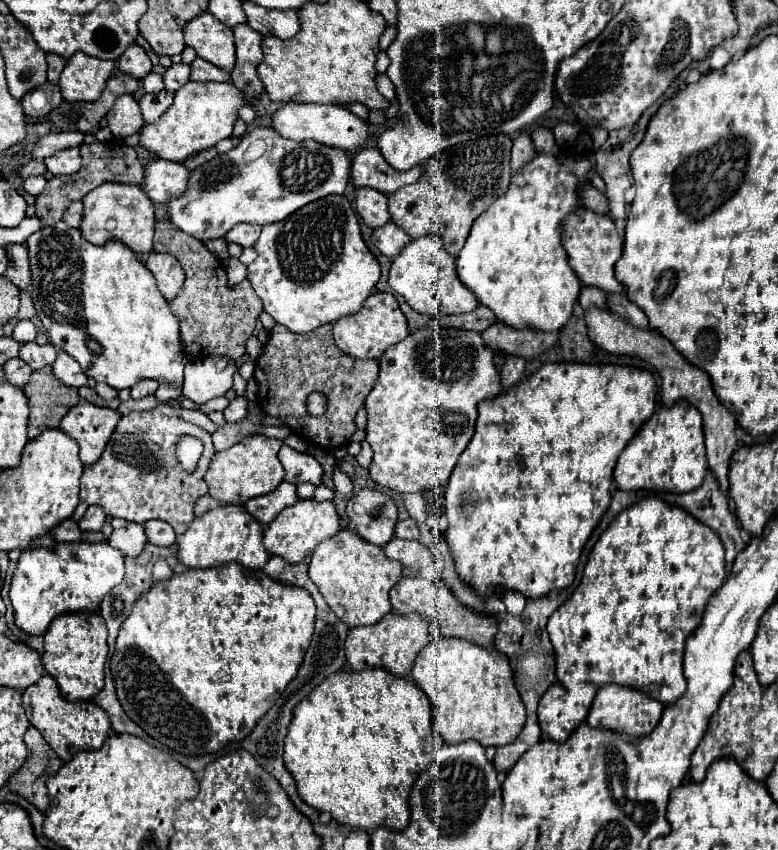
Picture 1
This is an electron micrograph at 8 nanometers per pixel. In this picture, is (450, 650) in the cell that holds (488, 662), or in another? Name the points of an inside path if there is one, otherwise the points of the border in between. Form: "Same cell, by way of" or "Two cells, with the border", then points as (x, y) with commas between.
Same cell, by way of (487, 661), (464, 667)

